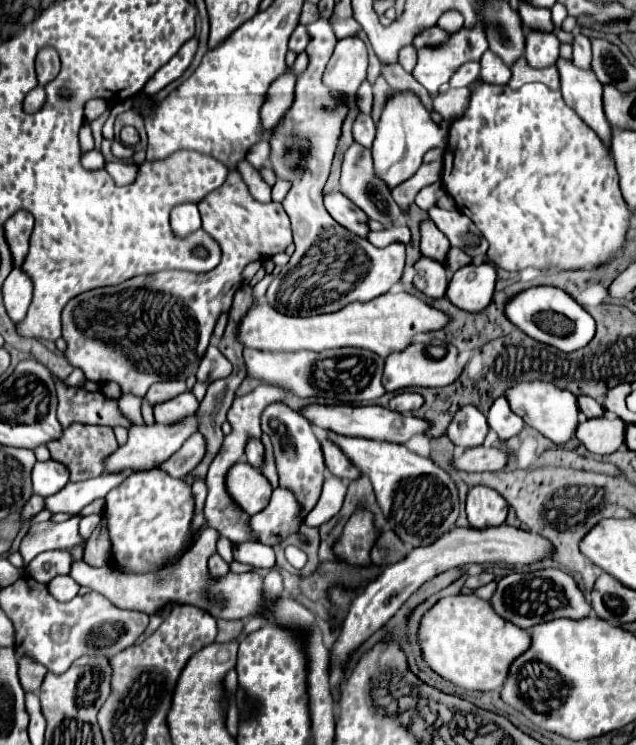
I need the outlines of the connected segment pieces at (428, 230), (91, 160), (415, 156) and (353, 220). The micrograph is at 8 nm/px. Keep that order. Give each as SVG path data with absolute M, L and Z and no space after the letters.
M424 219L420 223L420 253L444 263L444 253L448 253L448 247L448 239L444 239L444 235L434 227L430 219Z
M88 151L88 153L82 153L82 165L88 169L88 171L98 171L98 169L104 169L106 161L102 157L100 151Z
M400 93L392 103L388 103L382 111L382 117L378 121L376 139L372 145L372 157L374 157L374 169L380 179L388 183L390 189L410 179L418 167L422 165L422 157L432 147L444 147L448 139L448 131L440 129L432 119L426 107L416 99L414 95Z
M328 193L324 197L324 207L336 223L346 227L354 235L360 235L360 237L368 235L368 231L370 231L366 225L368 217L358 207L352 207L352 203L348 203L348 199L344 199L344 195Z

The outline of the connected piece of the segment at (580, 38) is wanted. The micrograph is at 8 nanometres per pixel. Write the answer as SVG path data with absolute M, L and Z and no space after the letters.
M576 35L574 39L574 65L580 69L590 69L592 61L592 47L584 35Z

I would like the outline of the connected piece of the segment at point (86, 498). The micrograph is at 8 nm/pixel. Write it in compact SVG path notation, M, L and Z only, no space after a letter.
M124 469L120 473L104 473L96 479L70 483L70 485L62 487L62 491L46 497L46 509L52 513L78 515L80 509L84 509L88 503L92 503L98 497L106 497L108 491L118 487L134 471L136 469Z

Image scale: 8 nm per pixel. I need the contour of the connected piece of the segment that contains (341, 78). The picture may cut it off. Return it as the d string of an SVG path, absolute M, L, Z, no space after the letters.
M358 37L340 39L324 71L324 83L332 89L344 89L348 101L354 101L356 89L366 79L366 67L368 53L364 41Z

